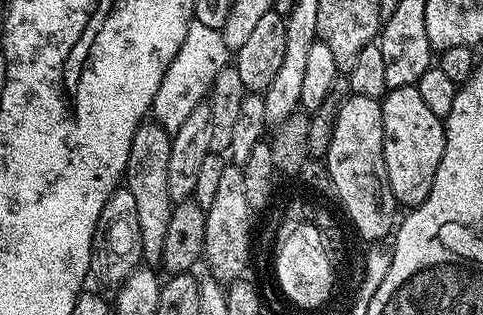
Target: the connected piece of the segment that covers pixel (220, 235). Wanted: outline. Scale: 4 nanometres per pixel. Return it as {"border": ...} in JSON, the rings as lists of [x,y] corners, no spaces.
{"border":[[[227,166],[219,178],[215,198],[205,208],[206,236],[203,253],[204,263],[209,263],[208,271],[216,280],[228,282],[236,280],[249,264],[249,247],[253,244],[254,209],[247,202],[247,185],[243,182],[241,168]]]}

